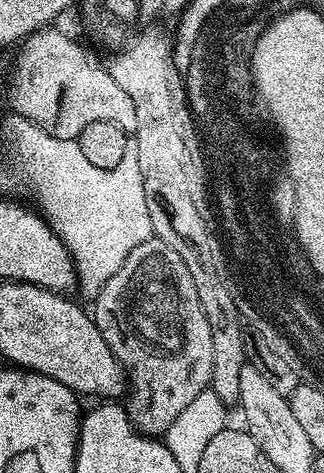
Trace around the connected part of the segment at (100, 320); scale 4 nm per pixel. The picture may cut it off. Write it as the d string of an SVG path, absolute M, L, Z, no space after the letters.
M153 239L134 247L134 251L130 251L130 255L126 255L126 263L122 263L122 267L118 267L118 271L114 271L114 275L110 275L106 287L102 287L102 291L95 297L94 305L96 305L96 309L94 308L94 320L98 331L102 331L102 339L106 339L110 351L114 351L118 363L128 376L128 389L130 392L126 397L126 408L128 417L132 421L132 426L142 434L159 438L168 430L170 423L174 423L174 419L178 419L178 415L182 415L182 410L198 395L202 395L202 391L212 384L214 343L210 339L210 323L206 323L206 311L202 311L202 303L198 303L198 291L194 287L194 279L190 279L190 271L186 271L186 263L182 263L182 258L178 256L178 251L166 247L166 243Z

